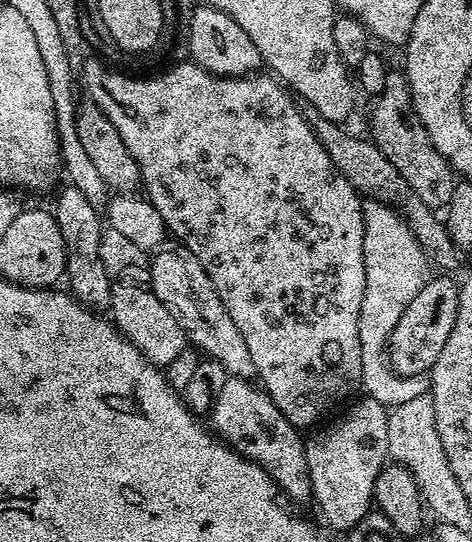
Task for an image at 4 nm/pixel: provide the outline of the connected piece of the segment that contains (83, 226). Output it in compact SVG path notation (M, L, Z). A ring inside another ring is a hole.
M70 184L63 186L64 190L56 197L56 209L54 216L58 227L64 236L64 246L68 249L68 267L66 270L67 288L73 297L81 305L87 307L89 311L104 311L108 309L110 303L110 287L112 277L108 269L104 266L104 261L100 258L100 225L102 229L102 217L98 214L97 206L82 195Z

